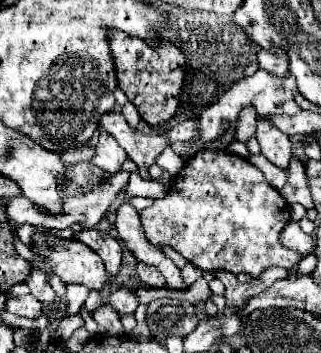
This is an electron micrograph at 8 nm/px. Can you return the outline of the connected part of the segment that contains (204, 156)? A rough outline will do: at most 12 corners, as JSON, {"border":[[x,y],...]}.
{"border":[[202,150],[140,214],[208,272],[292,270],[286,200],[246,158]]}

